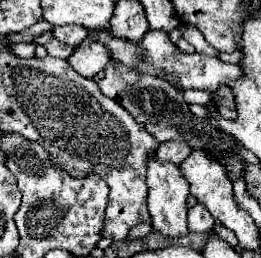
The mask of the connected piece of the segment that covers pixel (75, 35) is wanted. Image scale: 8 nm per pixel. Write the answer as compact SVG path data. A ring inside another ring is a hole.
M68 24L68 26L54 26L52 34L56 36L56 40L60 40L60 42L76 48L86 38L88 30L86 28L80 28L80 26L70 26Z

